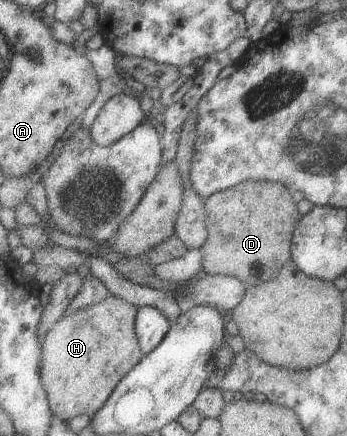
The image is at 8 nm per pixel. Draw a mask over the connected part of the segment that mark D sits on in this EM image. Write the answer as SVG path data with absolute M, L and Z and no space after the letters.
M244 181L232 189L214 193L206 200L206 207L209 238L201 248L204 272L237 277L249 288L276 279L281 269L293 261L293 237L303 216L298 211L298 205L292 199L292 193L286 185L272 183L272 181Z

